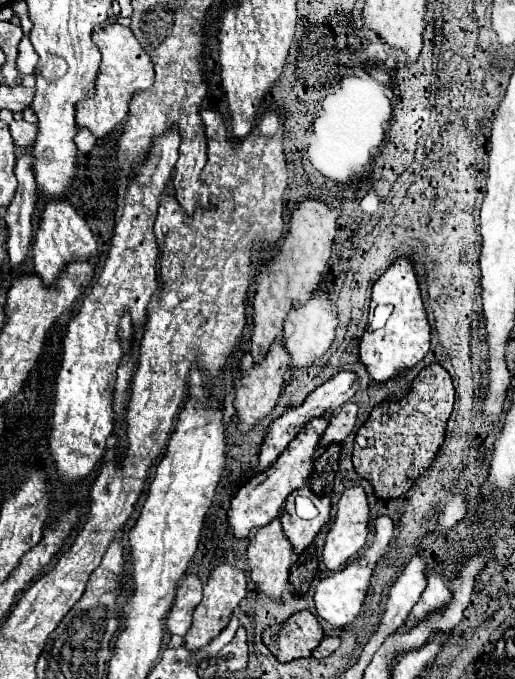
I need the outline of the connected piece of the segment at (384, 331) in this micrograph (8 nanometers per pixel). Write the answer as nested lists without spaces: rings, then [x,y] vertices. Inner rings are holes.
[[[397,260],[373,286],[371,304],[393,304],[395,310],[381,330],[365,332],[359,342],[359,362],[367,368],[375,386],[383,386],[397,374],[413,368],[427,352],[431,340],[431,328],[425,316],[425,306],[419,294],[413,266],[407,260]]]

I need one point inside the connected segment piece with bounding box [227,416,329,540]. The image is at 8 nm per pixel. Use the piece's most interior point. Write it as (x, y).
(259, 501)

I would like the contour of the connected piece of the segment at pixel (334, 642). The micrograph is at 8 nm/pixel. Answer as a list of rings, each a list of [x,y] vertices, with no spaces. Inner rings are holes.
[[[323,638],[321,644],[311,652],[311,656],[313,656],[313,658],[325,658],[325,656],[333,654],[337,646],[339,646],[339,640],[337,640],[337,638]]]

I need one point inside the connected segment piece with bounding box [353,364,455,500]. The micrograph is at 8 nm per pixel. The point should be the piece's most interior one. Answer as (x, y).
(399, 441)

